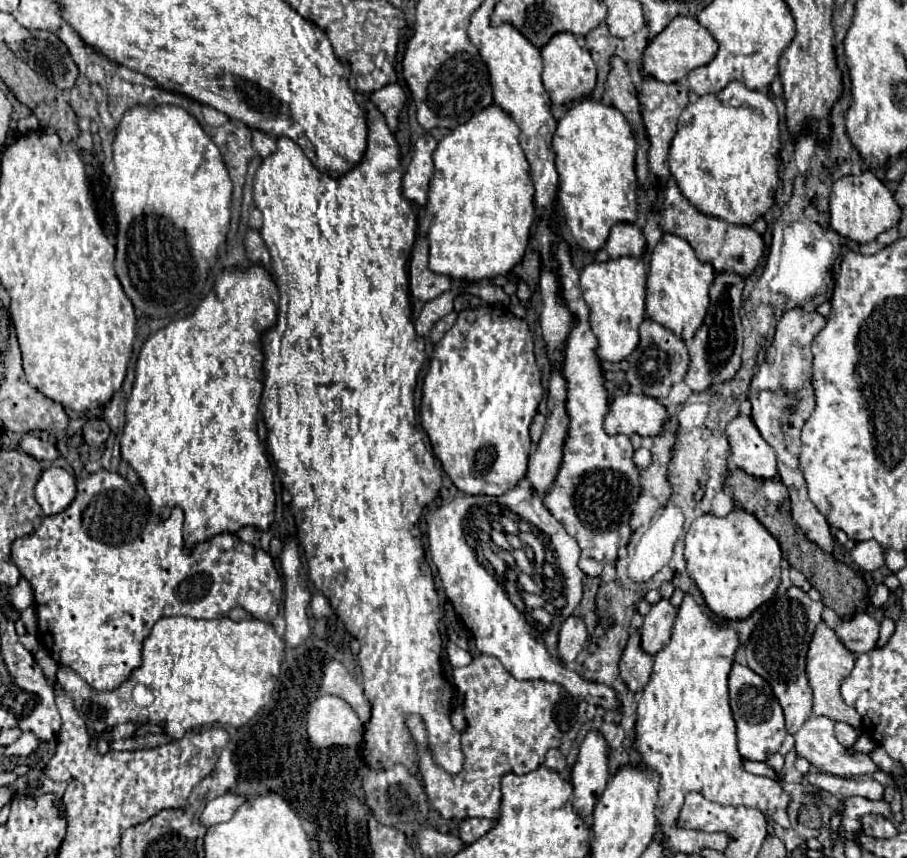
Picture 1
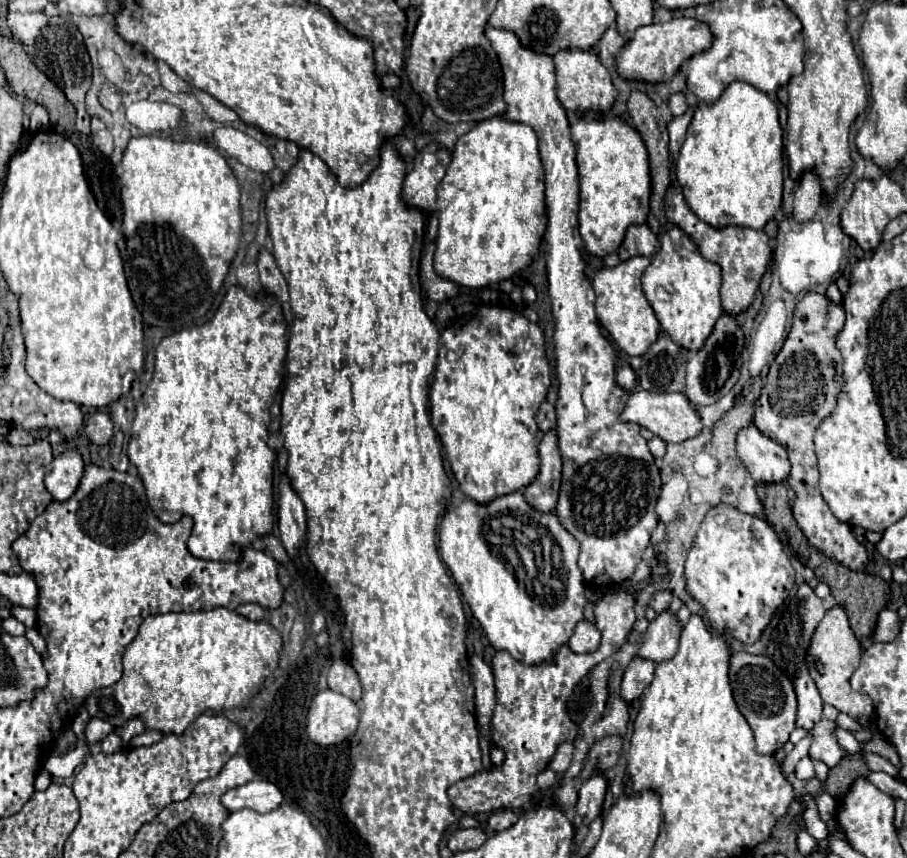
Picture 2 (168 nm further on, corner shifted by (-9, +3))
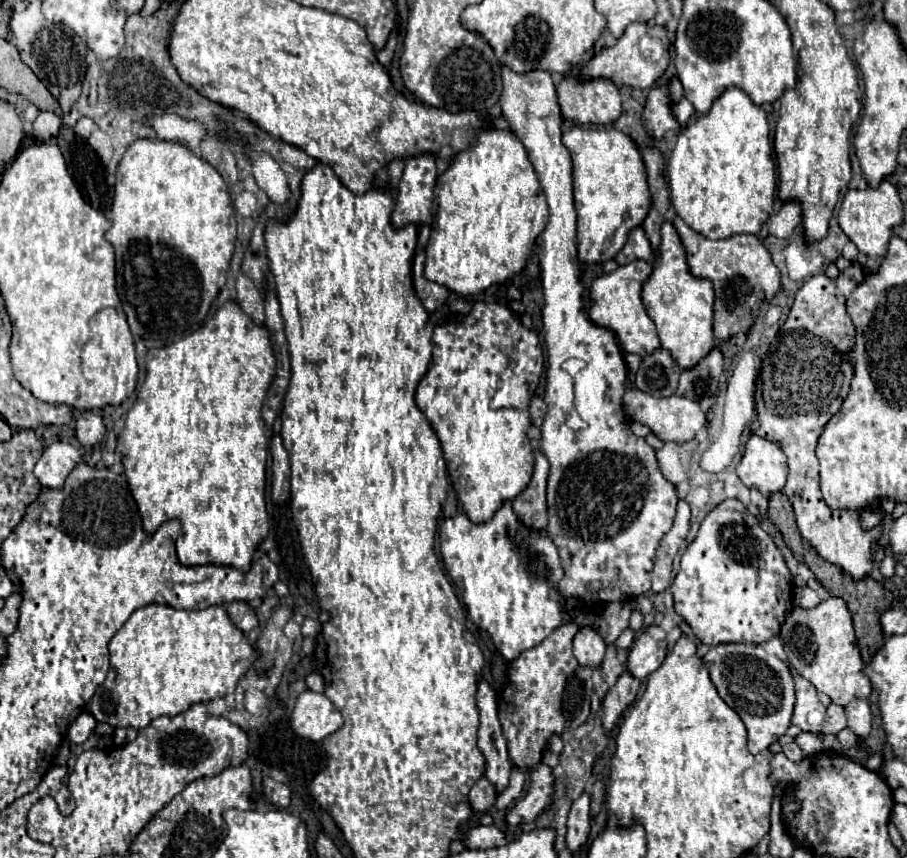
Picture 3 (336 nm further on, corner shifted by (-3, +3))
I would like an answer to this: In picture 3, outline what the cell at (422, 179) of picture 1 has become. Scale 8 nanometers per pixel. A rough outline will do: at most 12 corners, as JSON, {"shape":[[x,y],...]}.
{"shape":[[408,157],[392,225],[430,225],[436,157]]}

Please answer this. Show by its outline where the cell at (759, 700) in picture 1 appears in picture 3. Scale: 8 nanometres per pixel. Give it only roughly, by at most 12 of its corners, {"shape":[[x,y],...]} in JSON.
{"shape":[[762,645],[704,655],[720,697],[760,753],[790,727],[788,663]]}

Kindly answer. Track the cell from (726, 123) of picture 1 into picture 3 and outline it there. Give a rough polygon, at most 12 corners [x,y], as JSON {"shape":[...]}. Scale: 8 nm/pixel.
{"shape":[[724,91],[668,161],[704,237],[758,233],[776,193],[766,111]]}

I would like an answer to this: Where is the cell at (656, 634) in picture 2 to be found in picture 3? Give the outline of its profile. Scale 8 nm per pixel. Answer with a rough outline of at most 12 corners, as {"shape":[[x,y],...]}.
{"shape":[[650,625],[638,633],[626,663],[644,679],[668,653],[666,631]]}

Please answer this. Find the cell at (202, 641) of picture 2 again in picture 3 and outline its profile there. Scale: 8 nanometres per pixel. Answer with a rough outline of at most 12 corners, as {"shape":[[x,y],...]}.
{"shape":[[224,607],[136,609],[88,703],[144,729],[234,693],[258,649]]}

